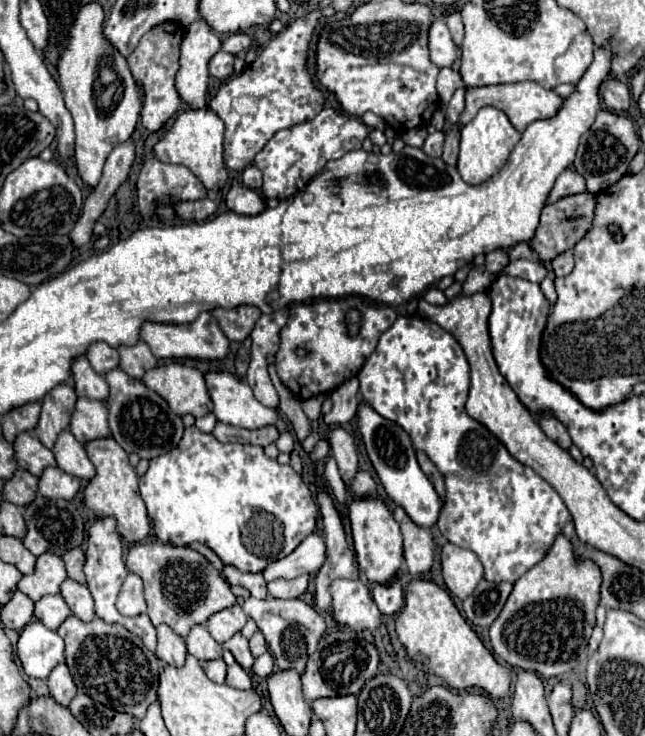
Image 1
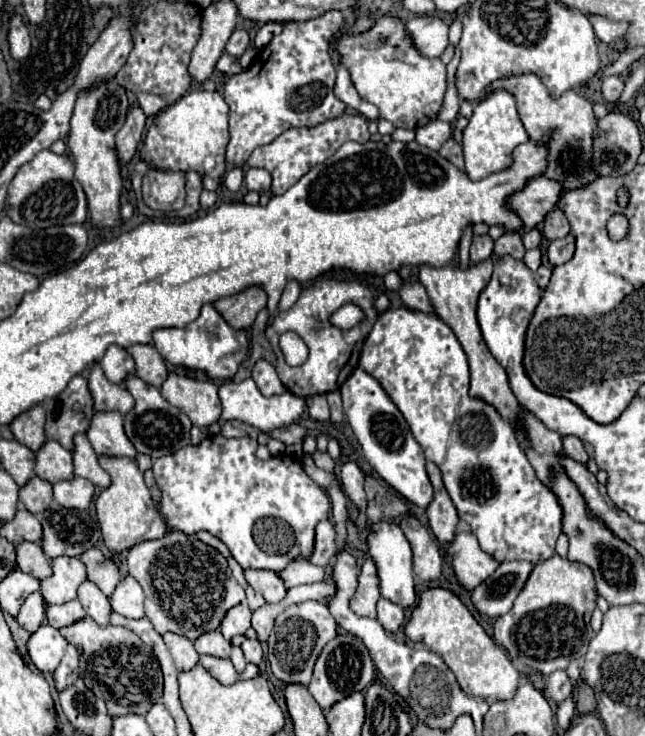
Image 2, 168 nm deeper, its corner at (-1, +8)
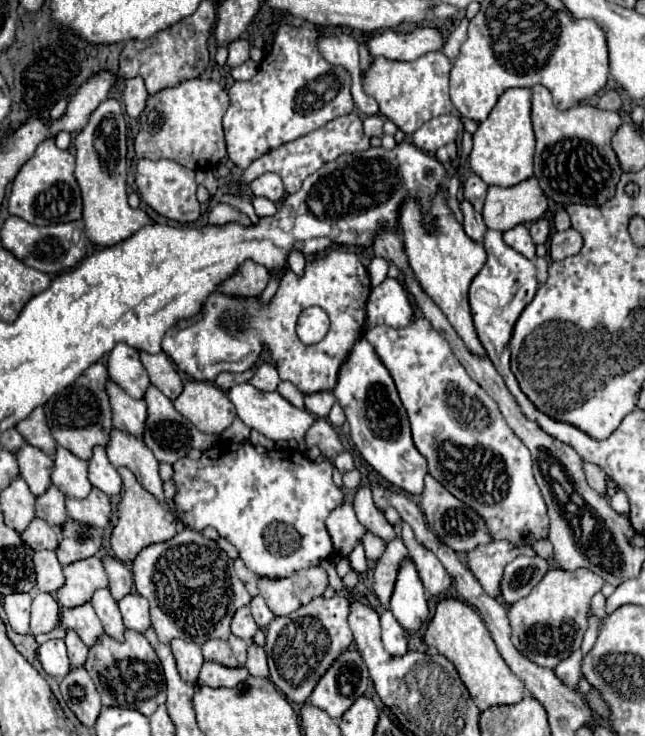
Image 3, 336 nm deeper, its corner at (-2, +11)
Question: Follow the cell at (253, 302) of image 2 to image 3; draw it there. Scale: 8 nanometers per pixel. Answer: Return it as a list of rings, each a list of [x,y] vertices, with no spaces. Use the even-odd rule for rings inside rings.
[[[245,260],[227,280],[219,284],[219,290],[223,294],[233,294],[233,296],[259,296],[263,288],[267,286],[271,274],[267,272],[265,266]]]

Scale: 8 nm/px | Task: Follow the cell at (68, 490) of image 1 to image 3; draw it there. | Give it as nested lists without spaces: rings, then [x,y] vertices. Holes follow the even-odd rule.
[[[93,488],[85,500],[67,498],[67,512],[69,518],[75,522],[95,526],[95,528],[105,528],[109,526],[111,520],[111,502],[109,496]]]

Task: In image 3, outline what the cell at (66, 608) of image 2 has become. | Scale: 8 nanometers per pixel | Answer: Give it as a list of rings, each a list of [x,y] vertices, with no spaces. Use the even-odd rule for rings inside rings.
[[[89,602],[83,606],[77,606],[77,608],[63,610],[61,626],[65,630],[75,630],[87,646],[95,646],[99,642],[99,636],[105,634],[101,620],[97,618],[97,614]]]

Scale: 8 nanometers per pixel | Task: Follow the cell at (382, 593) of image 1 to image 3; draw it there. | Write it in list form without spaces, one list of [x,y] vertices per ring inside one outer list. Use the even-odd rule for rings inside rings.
[[[385,610],[381,614],[381,634],[383,646],[391,656],[403,656],[403,652],[407,652],[407,634],[393,618],[391,610]]]

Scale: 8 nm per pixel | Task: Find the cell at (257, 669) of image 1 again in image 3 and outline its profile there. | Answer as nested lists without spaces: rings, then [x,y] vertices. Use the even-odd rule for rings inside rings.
[[[205,662],[199,674],[199,686],[209,686],[209,688],[235,688],[243,680],[247,680],[249,672],[245,666],[241,668],[227,668],[217,662]]]

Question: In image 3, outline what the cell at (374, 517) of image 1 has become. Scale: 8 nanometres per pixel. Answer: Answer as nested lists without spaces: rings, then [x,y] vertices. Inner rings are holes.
[[[411,560],[401,564],[391,598],[391,612],[395,620],[403,626],[403,630],[409,634],[419,632],[419,628],[429,618],[425,588]]]

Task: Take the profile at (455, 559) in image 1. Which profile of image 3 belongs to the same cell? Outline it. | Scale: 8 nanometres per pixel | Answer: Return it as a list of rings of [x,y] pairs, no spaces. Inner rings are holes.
[[[495,540],[495,542],[489,542],[485,546],[477,546],[475,550],[471,550],[467,554],[467,560],[469,560],[471,572],[481,582],[483,590],[491,598],[499,598],[501,596],[499,584],[501,584],[505,566],[513,558],[517,558],[525,552],[527,552],[527,546],[515,546],[505,540]]]

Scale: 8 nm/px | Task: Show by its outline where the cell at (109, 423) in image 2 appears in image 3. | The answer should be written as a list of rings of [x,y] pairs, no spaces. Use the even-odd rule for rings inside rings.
[[[121,430],[111,432],[111,442],[107,444],[107,456],[113,466],[129,468],[141,486],[151,492],[161,504],[165,504],[163,496],[163,480],[159,476],[159,462],[153,452],[135,436],[129,436]]]

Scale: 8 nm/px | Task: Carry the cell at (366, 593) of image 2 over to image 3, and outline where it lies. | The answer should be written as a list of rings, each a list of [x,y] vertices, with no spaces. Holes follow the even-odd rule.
[[[397,538],[393,542],[387,544],[383,556],[379,558],[375,570],[373,570],[373,592],[375,596],[379,598],[381,606],[389,606],[389,600],[391,600],[391,592],[393,592],[393,586],[395,586],[395,576],[399,574],[399,568],[401,564],[409,560],[409,552],[405,548],[405,544]]]

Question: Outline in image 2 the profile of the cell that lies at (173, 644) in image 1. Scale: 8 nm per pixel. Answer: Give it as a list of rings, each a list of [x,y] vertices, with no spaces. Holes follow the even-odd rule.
[[[166,633],[164,635],[164,643],[168,647],[168,651],[172,653],[172,659],[176,663],[178,671],[188,671],[198,663],[198,653],[194,649],[194,643],[182,635],[174,635],[174,633]]]

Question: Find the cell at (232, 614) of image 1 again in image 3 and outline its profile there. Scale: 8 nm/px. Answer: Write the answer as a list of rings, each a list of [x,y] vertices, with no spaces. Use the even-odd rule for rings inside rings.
[[[243,606],[235,612],[233,622],[231,622],[231,632],[243,640],[251,640],[255,636],[255,632],[259,630],[259,626],[255,624],[249,606]]]

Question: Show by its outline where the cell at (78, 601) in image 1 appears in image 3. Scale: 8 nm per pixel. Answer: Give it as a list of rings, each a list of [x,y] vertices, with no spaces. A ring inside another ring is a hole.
[[[97,590],[91,598],[91,606],[95,608],[105,632],[115,638],[115,640],[123,640],[123,620],[121,620],[121,612],[117,608],[117,600],[111,596],[109,590]]]

